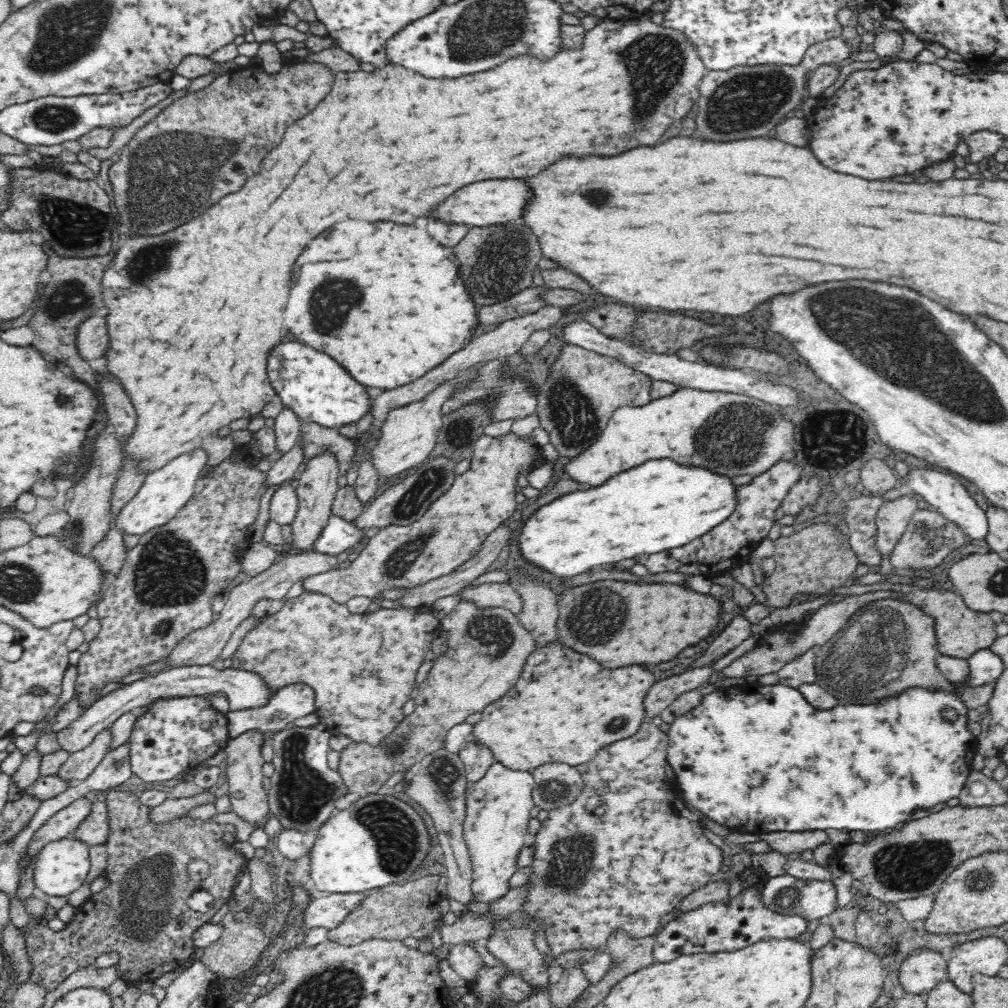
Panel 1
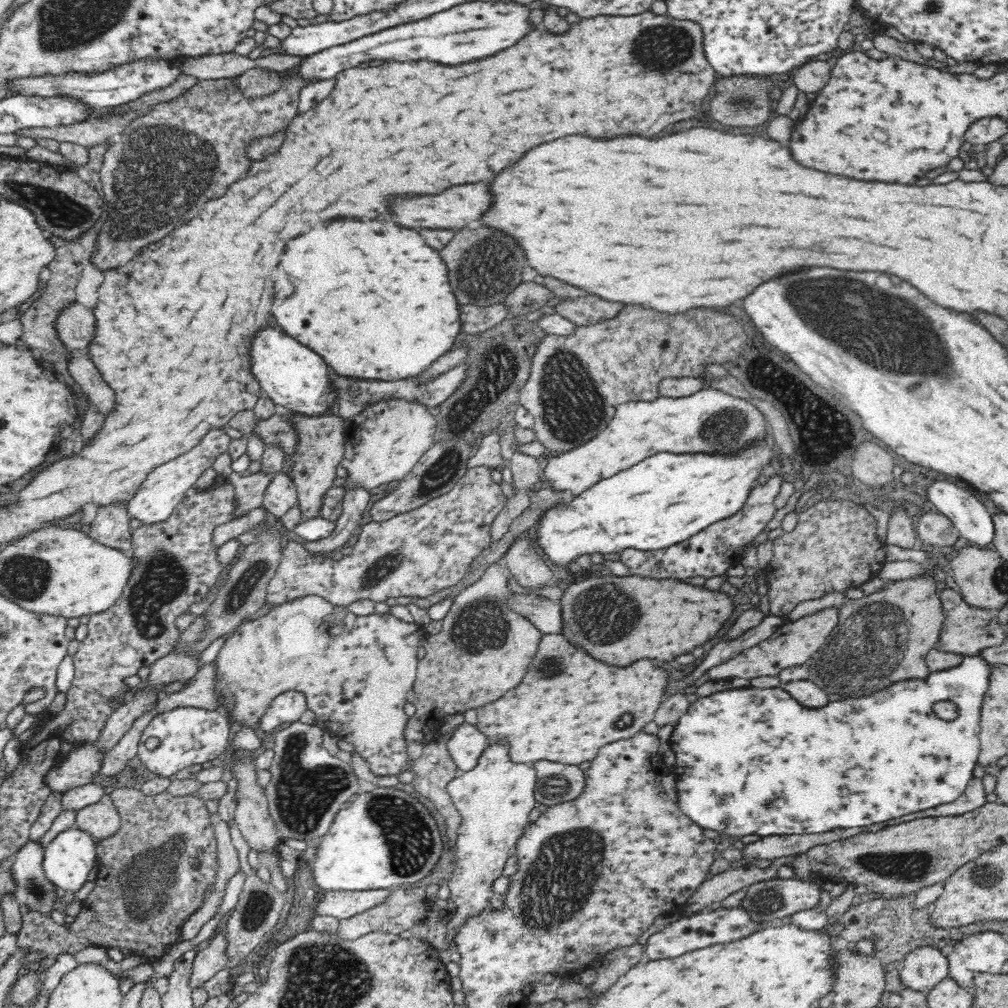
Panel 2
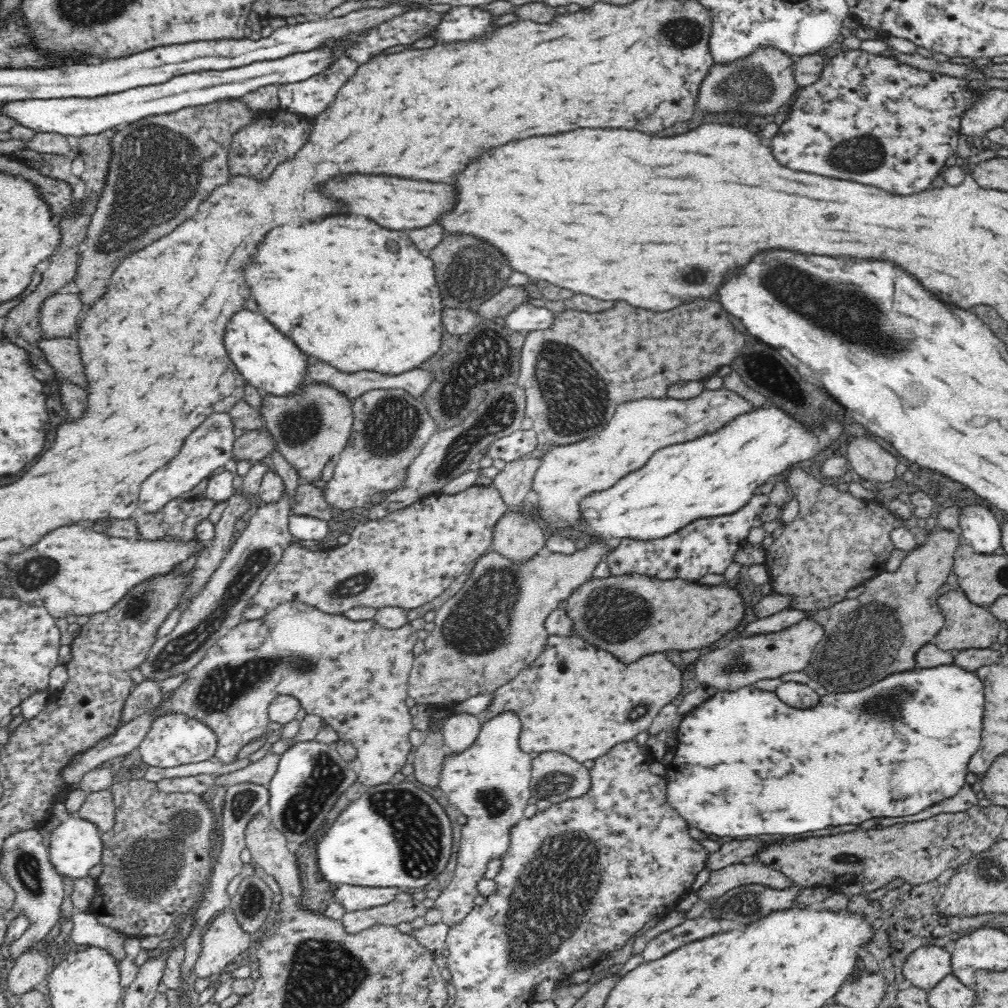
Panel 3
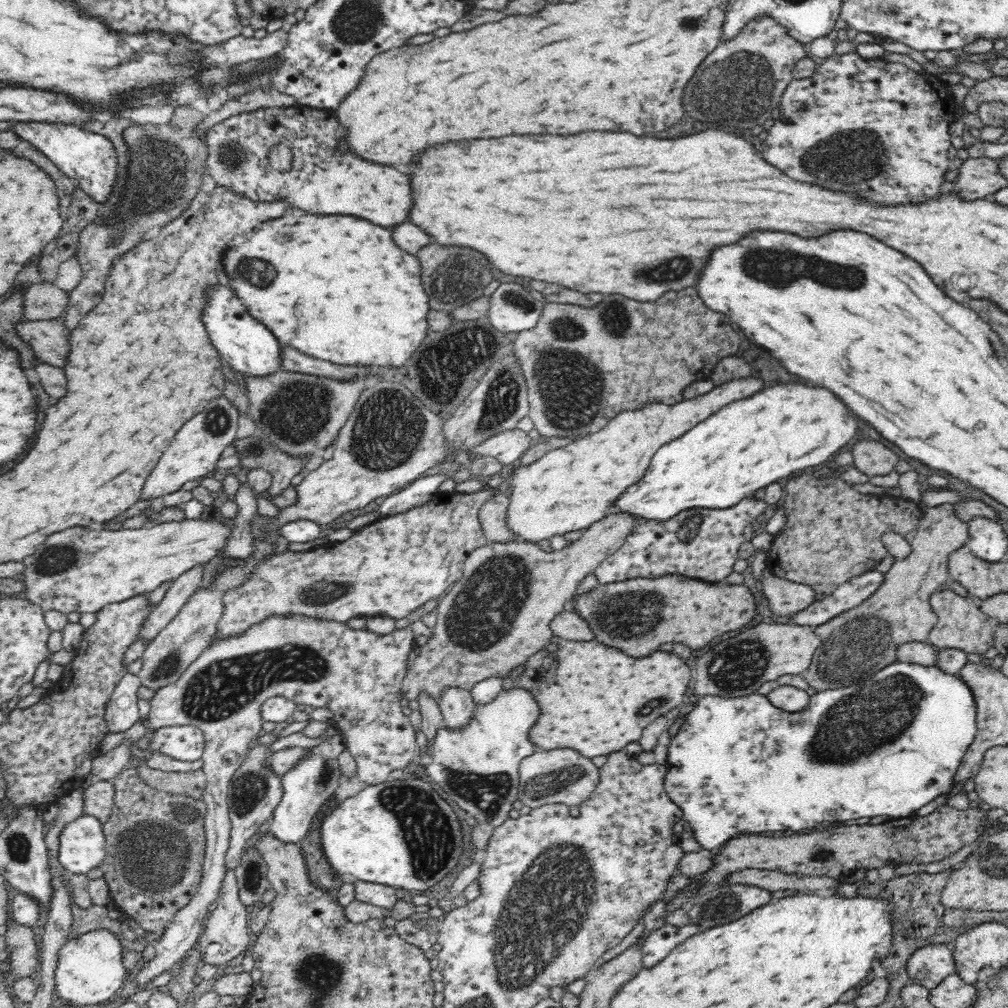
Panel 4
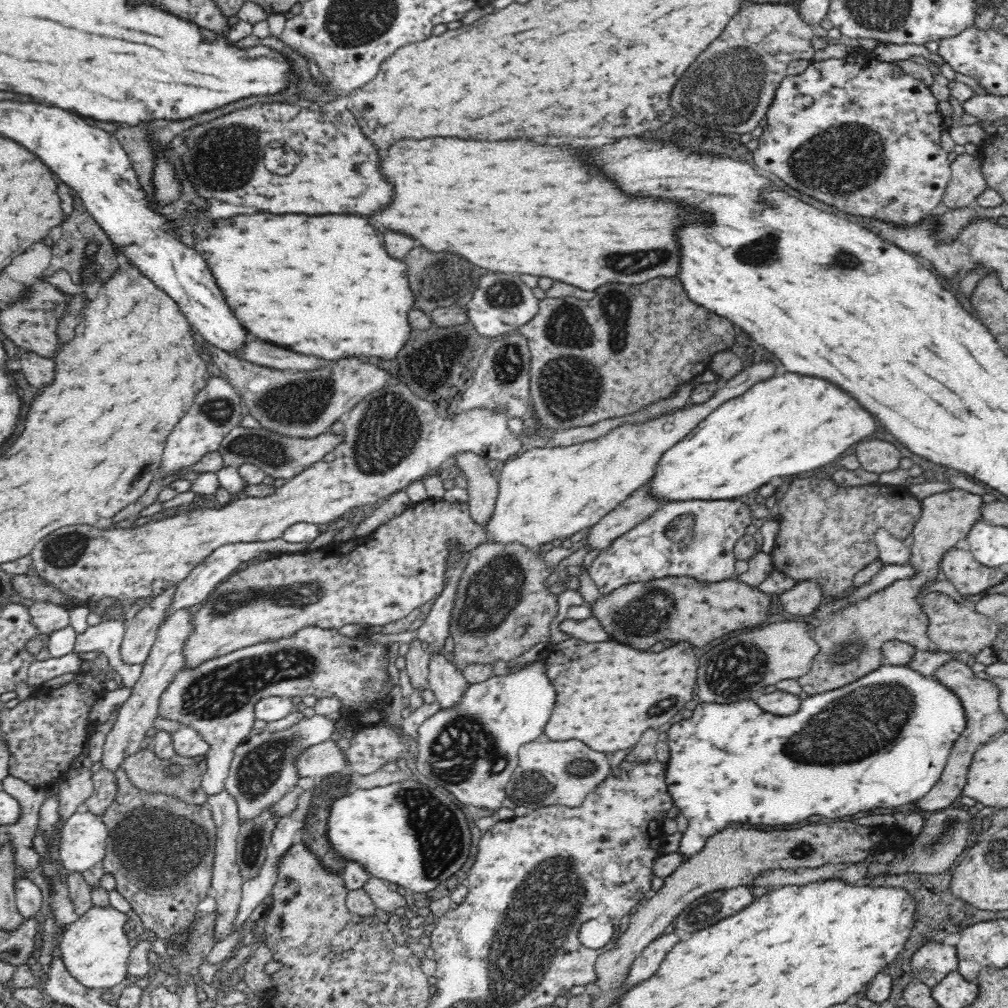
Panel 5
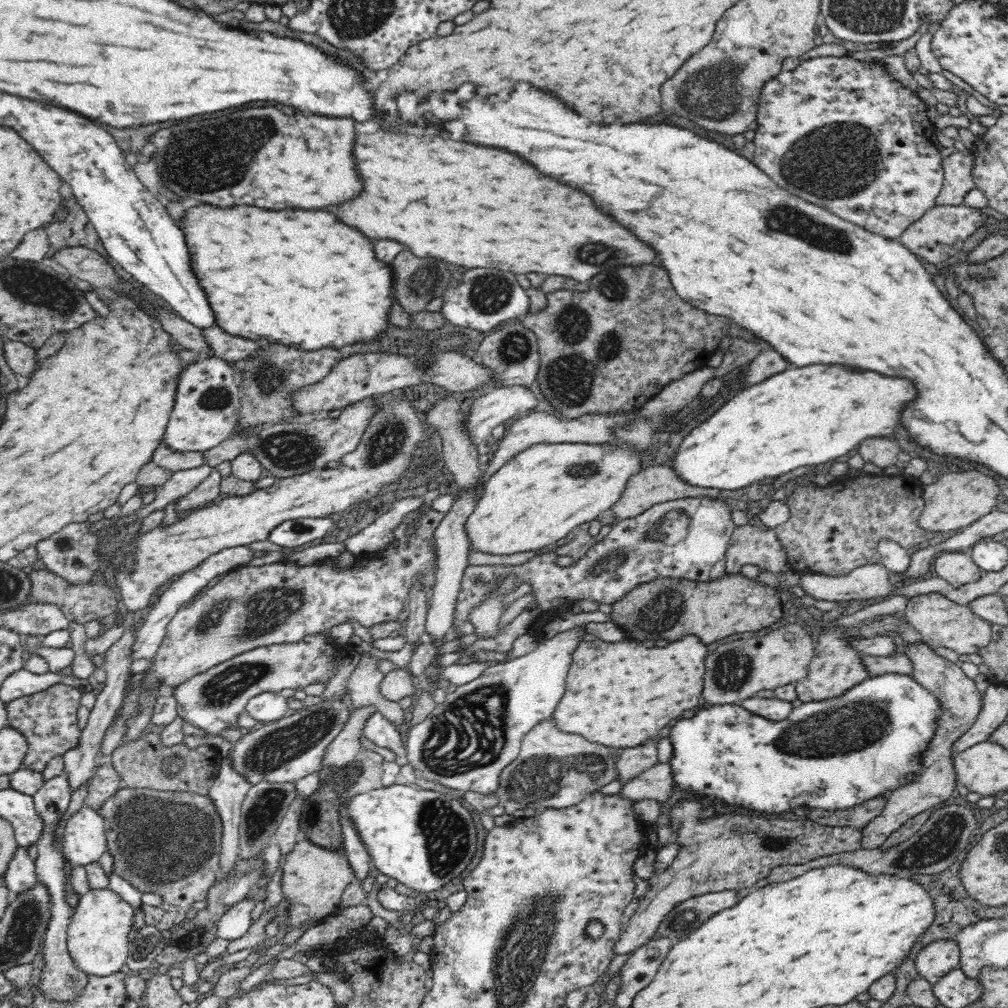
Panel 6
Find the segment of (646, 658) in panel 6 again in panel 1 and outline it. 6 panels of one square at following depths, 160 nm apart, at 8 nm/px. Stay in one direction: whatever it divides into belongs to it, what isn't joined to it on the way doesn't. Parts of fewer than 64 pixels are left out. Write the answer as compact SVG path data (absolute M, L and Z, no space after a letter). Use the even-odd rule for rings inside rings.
M557 641L532 651L523 668L518 684L504 698L486 706L480 722L473 723L469 737L476 745L488 746L495 760L510 770L530 770L548 762L566 762L570 766L586 764L600 748L636 734L644 722L644 696L654 684L654 676L642 666L618 670L598 668L596 660L572 652ZM616 720L622 720L622 724L612 728Z

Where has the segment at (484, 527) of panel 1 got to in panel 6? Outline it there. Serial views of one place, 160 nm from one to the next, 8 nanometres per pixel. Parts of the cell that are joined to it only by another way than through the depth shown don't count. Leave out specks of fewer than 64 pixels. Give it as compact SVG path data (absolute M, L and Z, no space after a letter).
M420 508L420 510L406 512L402 516L402 520L395 522L392 532L394 538L384 550L354 555L352 564L347 568L340 567L335 561L337 557L334 557L324 558L324 560L303 566L289 560L288 562L280 560L261 566L248 564L224 574L209 588L206 588L204 593L194 599L191 604L182 607L172 618L172 622L168 624L166 636L162 639L144 682L134 688L128 696L123 697L123 708L118 720L113 722L105 732L99 763L108 760L112 752L119 747L120 738L125 732L124 720L132 712L135 712L136 698L138 698L140 690L144 686L152 684L154 680L161 680L168 692L174 686L186 682L188 678L206 672L208 668L212 668L220 662L226 662L246 650L254 650L254 648L271 644L300 642L305 636L312 633L328 632L334 626L348 623L351 619L369 629L380 623L401 620L406 613L409 592L416 585L422 585L422 591L430 594L430 590L435 584L437 553L434 531L442 522L444 515L433 508L428 510Z

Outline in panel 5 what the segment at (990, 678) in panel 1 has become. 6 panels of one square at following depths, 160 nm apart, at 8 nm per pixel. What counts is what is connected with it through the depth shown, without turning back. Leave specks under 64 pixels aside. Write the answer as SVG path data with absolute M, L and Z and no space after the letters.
M886 662L876 670L846 686L842 686L842 688L813 694L802 699L800 710L792 716L786 716L786 718L768 714L751 698L740 702L730 702L730 704L714 704L714 702L704 704L702 702L694 708L694 714L688 720L680 720L678 724L674 724L668 730L670 760L668 760L668 772L666 772L667 789L673 798L673 803L679 808L679 812L682 812L688 818L688 830L682 835L679 852L686 857L702 852L706 848L707 840L710 840L716 834L720 834L720 830L726 828L730 822L780 826L780 824L796 824L796 822L808 820L814 814L824 816L824 818L842 818L842 816L852 816L852 814L872 810L872 808L892 808L895 810L900 806L915 803L924 798L939 781L941 774L945 771L954 743L961 736L966 725L966 713L962 702L948 686L944 686L933 676L912 670L909 666L892 665Z

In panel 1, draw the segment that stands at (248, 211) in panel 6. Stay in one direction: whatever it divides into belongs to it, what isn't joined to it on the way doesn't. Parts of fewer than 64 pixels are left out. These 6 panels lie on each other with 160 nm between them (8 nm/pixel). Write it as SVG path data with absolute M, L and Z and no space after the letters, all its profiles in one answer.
M346 220L346 222L338 224L338 228L326 230L318 238L314 238L314 242L310 242L310 246L302 252L302 256L294 264L294 280L296 280L296 284L292 286L292 292L290 292L286 310L284 310L286 326L290 328L290 332L300 342L304 342L304 345L324 352L340 363L364 387L375 392L396 390L406 386L406 384L410 384L410 382L416 382L418 378L428 374L438 364L446 362L448 356L463 350L464 347L472 342L474 336L483 330L479 324L479 312L476 312L476 304L472 302L472 296L466 290L462 278L460 276L456 278L456 276L458 276L458 266L456 266L456 256L454 256L452 248L434 242L434 238L426 230L416 228L416 226L402 226L402 224L396 224L396 222Z

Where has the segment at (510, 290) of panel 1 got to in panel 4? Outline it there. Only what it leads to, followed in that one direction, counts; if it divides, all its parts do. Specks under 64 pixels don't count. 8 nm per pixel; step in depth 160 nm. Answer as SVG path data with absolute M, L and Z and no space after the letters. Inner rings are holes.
M430 244L418 252L418 260L422 262L422 280L426 292L430 294L430 308L448 313L484 296L486 286L494 280L492 272L496 270L486 256L482 256L472 248L462 248L462 246ZM470 258L472 258L472 266L470 266ZM440 284L444 284L442 294L440 294Z

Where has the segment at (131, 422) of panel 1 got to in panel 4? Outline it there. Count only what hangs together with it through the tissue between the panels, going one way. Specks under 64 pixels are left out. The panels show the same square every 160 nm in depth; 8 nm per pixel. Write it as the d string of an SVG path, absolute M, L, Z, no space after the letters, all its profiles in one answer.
M60 317L53 321L20 321L16 326L22 341L33 348L38 362L66 368L70 356L70 331Z

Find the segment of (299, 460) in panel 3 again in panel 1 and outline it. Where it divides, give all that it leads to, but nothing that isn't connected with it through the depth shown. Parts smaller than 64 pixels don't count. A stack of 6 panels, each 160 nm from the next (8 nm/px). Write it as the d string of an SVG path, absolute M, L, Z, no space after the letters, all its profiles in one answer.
M324 453L307 459L306 468L301 475L297 481L298 488L295 489L299 500L297 515L290 524L293 538L292 544L299 552L314 551L315 542L332 516L331 508L339 490L338 477L341 474L334 455L332 453Z

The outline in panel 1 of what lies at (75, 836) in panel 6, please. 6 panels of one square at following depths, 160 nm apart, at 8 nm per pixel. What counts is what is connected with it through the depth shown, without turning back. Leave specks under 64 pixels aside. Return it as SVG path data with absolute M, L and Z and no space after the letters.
M71 836L44 846L33 862L34 885L50 897L68 898L84 884L91 870L89 848Z

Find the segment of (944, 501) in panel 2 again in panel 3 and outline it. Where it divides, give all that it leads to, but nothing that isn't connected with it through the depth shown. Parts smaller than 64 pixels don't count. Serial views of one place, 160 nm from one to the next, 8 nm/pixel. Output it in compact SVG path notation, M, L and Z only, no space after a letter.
M971 504L960 507L958 533L961 541L970 544L980 554L992 554L1000 548L1001 523L984 506Z

